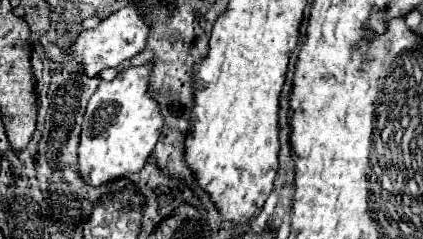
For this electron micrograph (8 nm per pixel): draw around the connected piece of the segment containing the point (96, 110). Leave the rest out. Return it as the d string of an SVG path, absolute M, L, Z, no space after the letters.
M146 62L118 72L114 80L102 82L88 100L78 146L78 174L90 186L102 186L140 172L152 154L164 118L154 98L148 96L150 66L152 62Z

